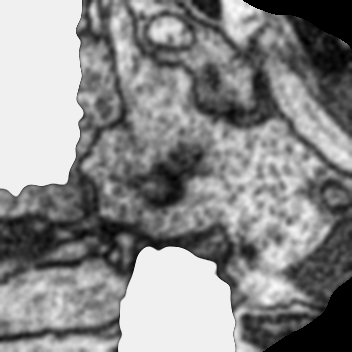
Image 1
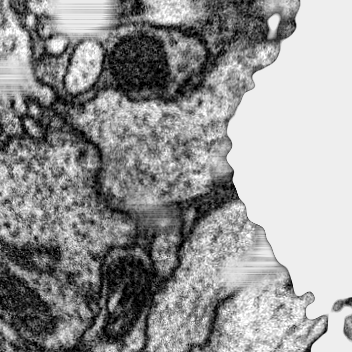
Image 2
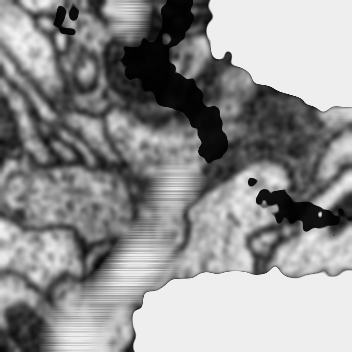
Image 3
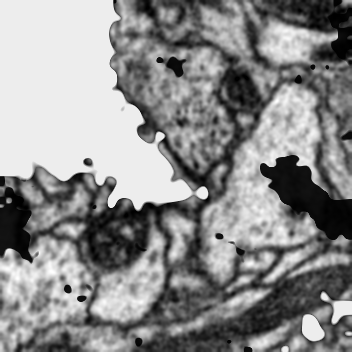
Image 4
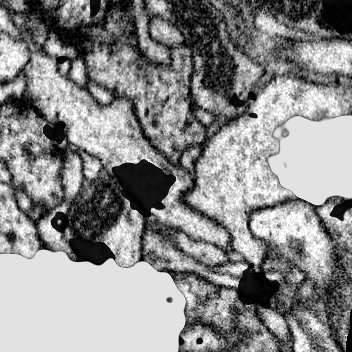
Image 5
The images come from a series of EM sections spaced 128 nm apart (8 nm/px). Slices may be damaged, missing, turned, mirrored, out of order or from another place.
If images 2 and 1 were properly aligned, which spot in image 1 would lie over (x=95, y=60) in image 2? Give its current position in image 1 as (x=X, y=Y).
(x=179, y=41)

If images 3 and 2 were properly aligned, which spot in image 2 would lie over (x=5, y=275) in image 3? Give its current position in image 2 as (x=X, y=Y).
(x=12, y=273)

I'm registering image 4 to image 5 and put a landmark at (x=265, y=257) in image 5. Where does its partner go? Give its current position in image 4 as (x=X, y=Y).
(x=297, y=247)

